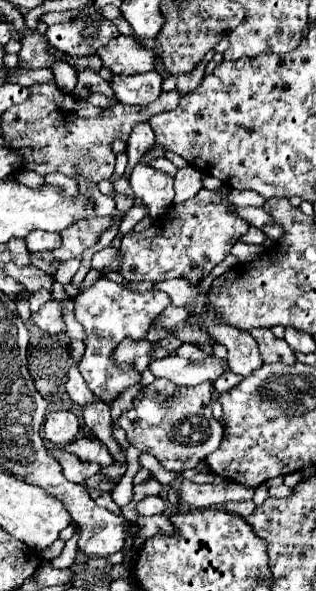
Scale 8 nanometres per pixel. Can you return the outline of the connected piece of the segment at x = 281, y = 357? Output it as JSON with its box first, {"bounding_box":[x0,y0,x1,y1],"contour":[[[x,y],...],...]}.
{"bounding_box":[250,329,296,365],"contour":[[[256,329],[250,331],[250,335],[256,339],[264,363],[286,363],[286,365],[296,363],[296,355],[288,347],[288,343],[284,339],[276,339],[270,329]]]}

